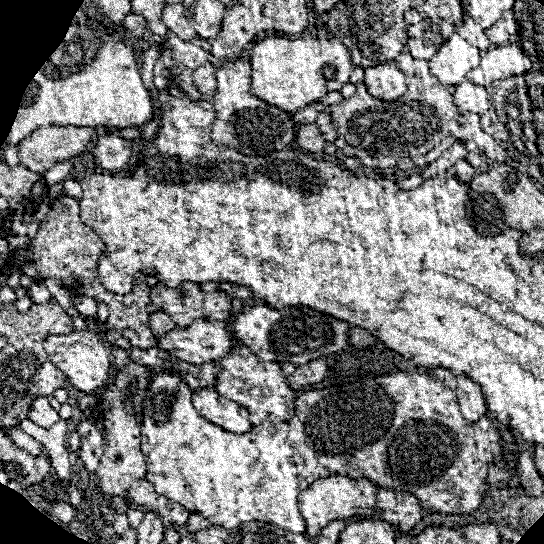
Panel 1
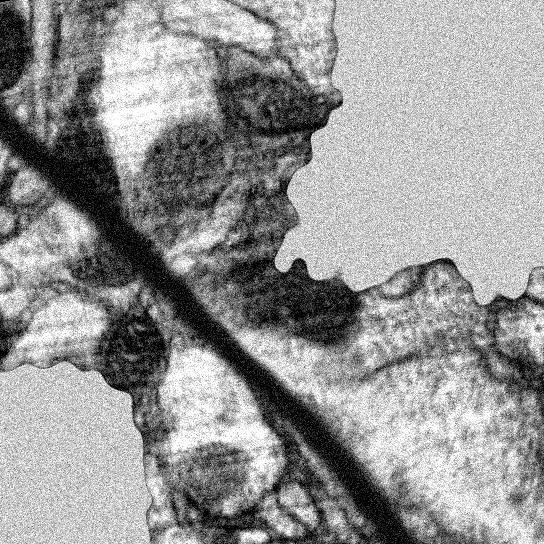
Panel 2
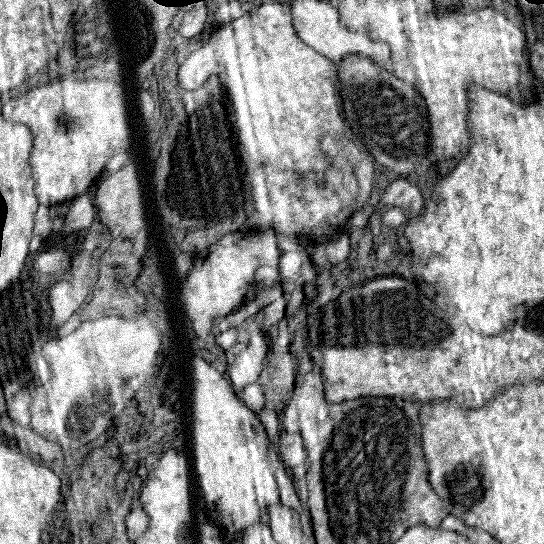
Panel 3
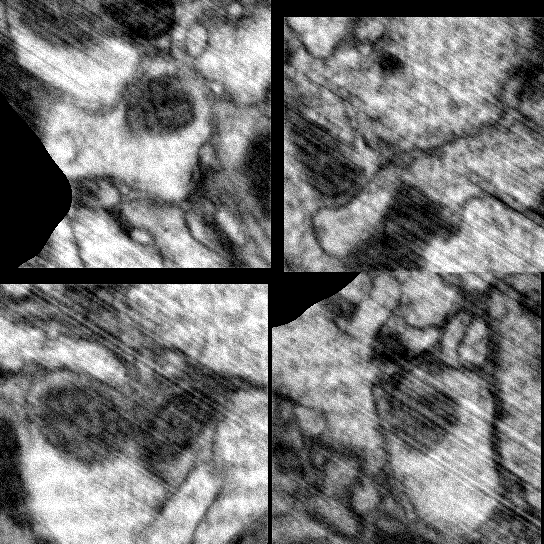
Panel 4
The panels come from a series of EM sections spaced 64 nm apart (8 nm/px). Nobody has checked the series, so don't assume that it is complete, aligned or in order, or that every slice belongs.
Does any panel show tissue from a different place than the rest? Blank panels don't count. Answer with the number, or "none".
1

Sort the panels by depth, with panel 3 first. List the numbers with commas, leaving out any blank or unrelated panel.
3, 2, 4

